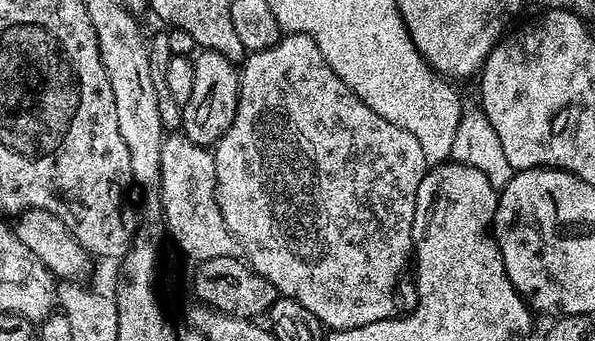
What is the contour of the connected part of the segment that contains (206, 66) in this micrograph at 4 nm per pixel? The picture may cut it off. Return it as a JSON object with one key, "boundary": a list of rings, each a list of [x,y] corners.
{"boundary":[[[207,49],[201,50],[192,59],[192,64],[194,65],[194,90],[190,92],[190,101],[182,104],[180,127],[183,135],[190,141],[194,141],[194,145],[212,149],[234,121],[240,96],[240,71],[237,64],[229,61],[225,55]]]}

